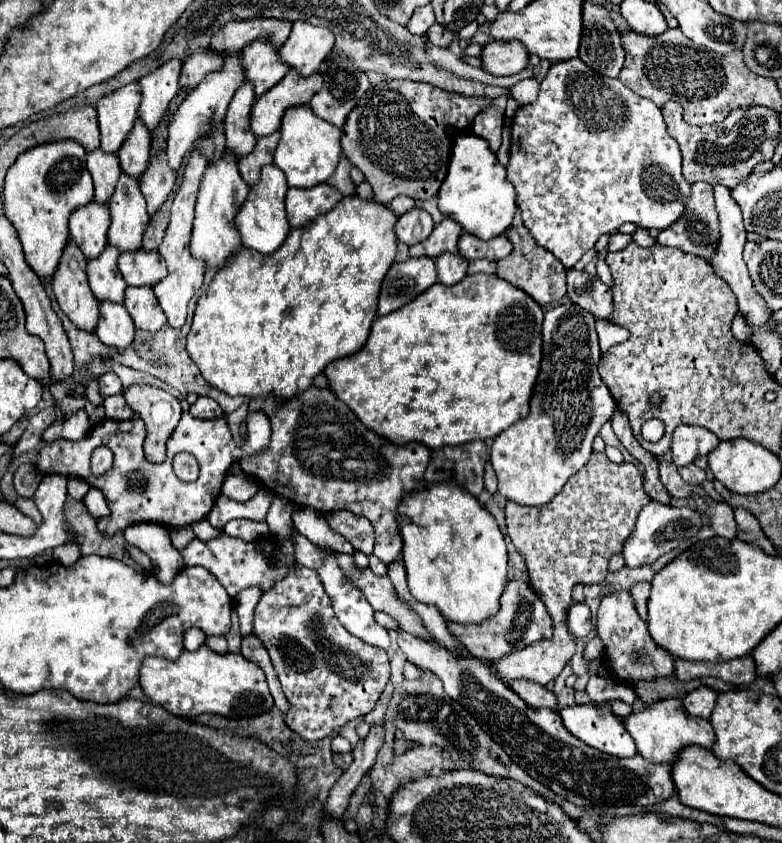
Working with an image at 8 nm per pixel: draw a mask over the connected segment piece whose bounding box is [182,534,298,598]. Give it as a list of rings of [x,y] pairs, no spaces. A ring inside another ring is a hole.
[[[220,534],[208,542],[202,542],[198,538],[194,538],[184,550],[182,550],[182,558],[184,564],[188,566],[204,566],[206,570],[210,570],[220,584],[226,588],[226,592],[234,598],[240,590],[250,588],[250,586],[258,586],[262,592],[268,592],[278,580],[286,578],[288,572],[298,566],[296,562],[290,566],[282,566],[282,568],[274,568],[272,566],[272,554],[278,550],[278,540],[268,534],[260,540],[254,542],[244,542],[240,538],[232,538],[228,534]]]

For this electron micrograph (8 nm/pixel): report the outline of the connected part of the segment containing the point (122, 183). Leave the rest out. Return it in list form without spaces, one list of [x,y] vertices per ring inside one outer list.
[[[120,174],[118,186],[110,198],[112,224],[108,228],[108,242],[124,250],[142,248],[142,236],[148,222],[146,200],[138,188],[138,180]]]

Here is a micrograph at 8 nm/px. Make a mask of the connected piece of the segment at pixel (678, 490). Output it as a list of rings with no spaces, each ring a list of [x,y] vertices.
[[[662,460],[658,474],[660,474],[660,482],[664,484],[664,488],[668,490],[668,494],[672,498],[690,498],[692,494],[700,494],[698,486],[690,486],[682,480],[682,476],[678,474],[678,468],[672,460]]]

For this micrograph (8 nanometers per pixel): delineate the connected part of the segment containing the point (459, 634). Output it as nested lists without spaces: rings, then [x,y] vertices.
[[[508,580],[504,586],[504,592],[500,596],[500,610],[492,618],[480,622],[480,624],[456,624],[446,622],[448,632],[466,648],[474,658],[482,658],[488,662],[496,662],[498,658],[512,654],[516,650],[522,650],[534,642],[552,638],[552,618],[546,612],[546,606],[538,598],[538,594],[522,580]]]

